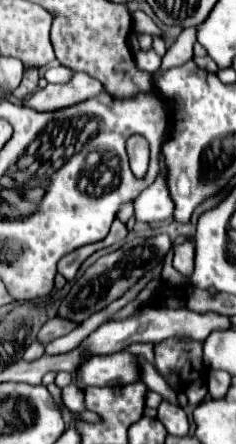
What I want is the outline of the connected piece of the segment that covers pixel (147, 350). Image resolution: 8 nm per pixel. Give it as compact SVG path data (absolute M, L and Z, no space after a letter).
M131 344L127 350L131 352L131 354L135 354L135 356L139 356L139 358L145 358L149 364L153 364L153 346L155 344Z

